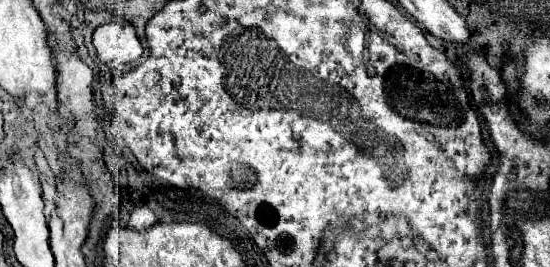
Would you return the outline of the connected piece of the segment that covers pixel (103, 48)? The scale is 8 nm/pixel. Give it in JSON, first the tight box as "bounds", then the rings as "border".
{"bounds":[93,20,143,68],"border":[[[127,20],[99,26],[93,32],[93,46],[99,58],[113,68],[133,62],[143,54],[143,46],[135,34],[135,28]]]}

